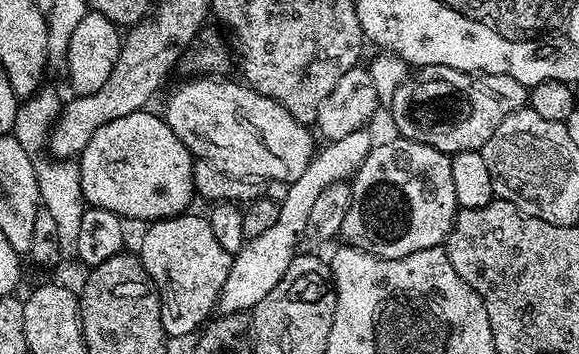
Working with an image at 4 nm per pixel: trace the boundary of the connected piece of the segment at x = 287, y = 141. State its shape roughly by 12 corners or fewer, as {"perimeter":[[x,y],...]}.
{"perimeter":[[194,76],[168,128],[228,176],[296,181],[311,127],[241,81]]}

